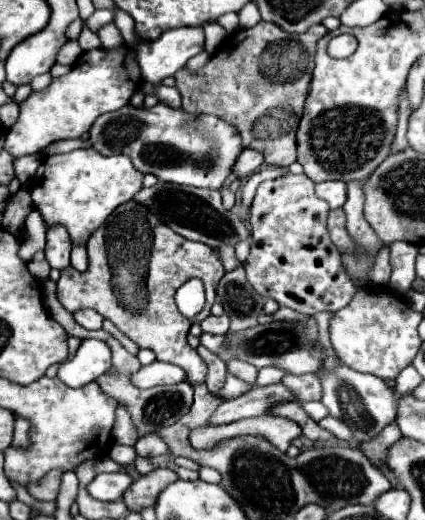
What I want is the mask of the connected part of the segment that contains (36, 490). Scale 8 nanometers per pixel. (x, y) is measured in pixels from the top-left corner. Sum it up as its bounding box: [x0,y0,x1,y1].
[27,470,63,500]

